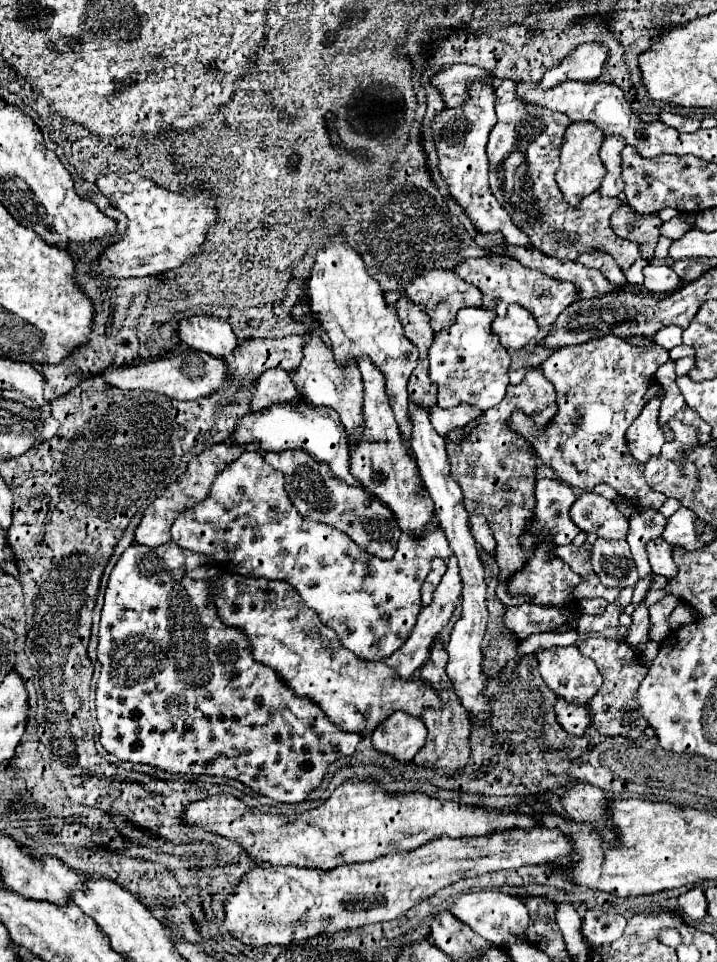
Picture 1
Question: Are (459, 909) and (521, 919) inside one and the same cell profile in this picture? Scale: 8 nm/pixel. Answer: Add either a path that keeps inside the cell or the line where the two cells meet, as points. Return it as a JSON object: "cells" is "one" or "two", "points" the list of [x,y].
{"cells":"one","points":[[503,905]]}

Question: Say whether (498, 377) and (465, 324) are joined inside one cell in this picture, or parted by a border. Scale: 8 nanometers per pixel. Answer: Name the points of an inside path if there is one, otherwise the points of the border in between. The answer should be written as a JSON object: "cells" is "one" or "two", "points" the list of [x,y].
{"cells":"one","points":[[486,351]]}

